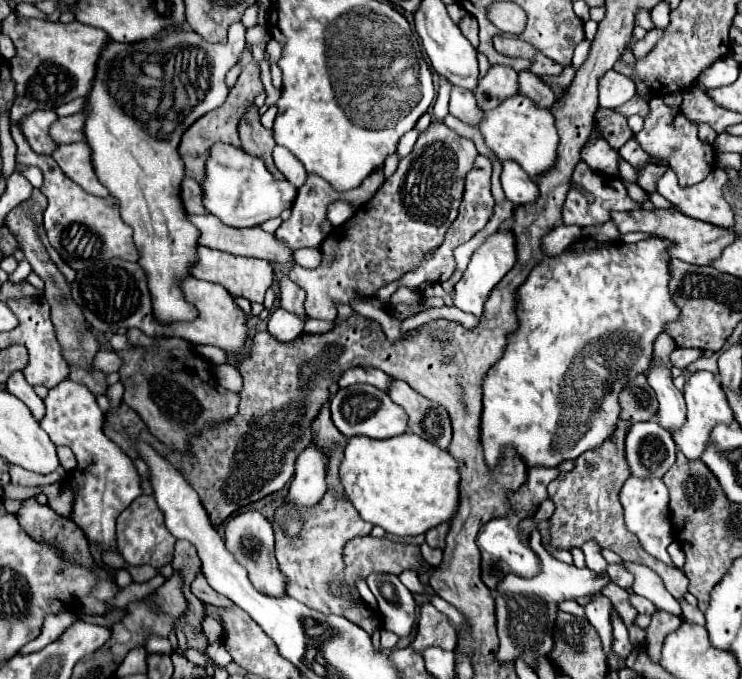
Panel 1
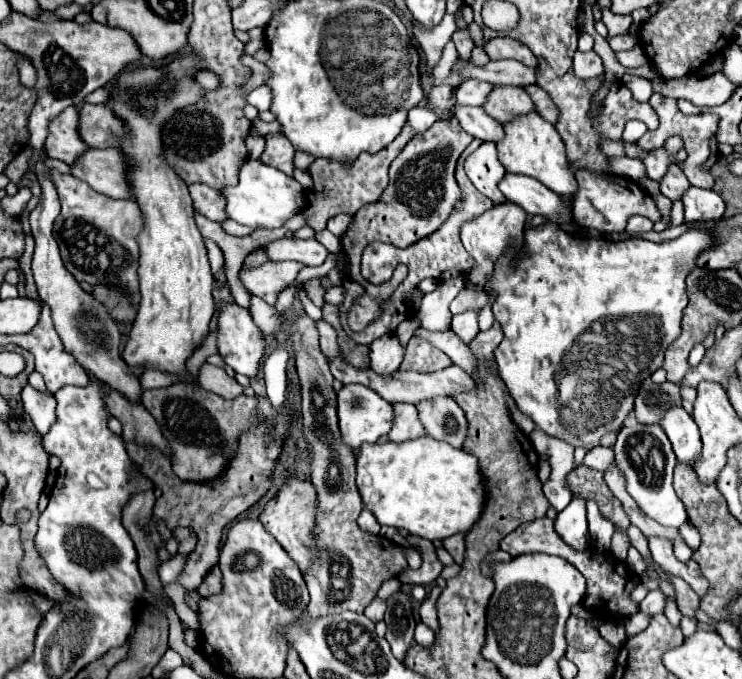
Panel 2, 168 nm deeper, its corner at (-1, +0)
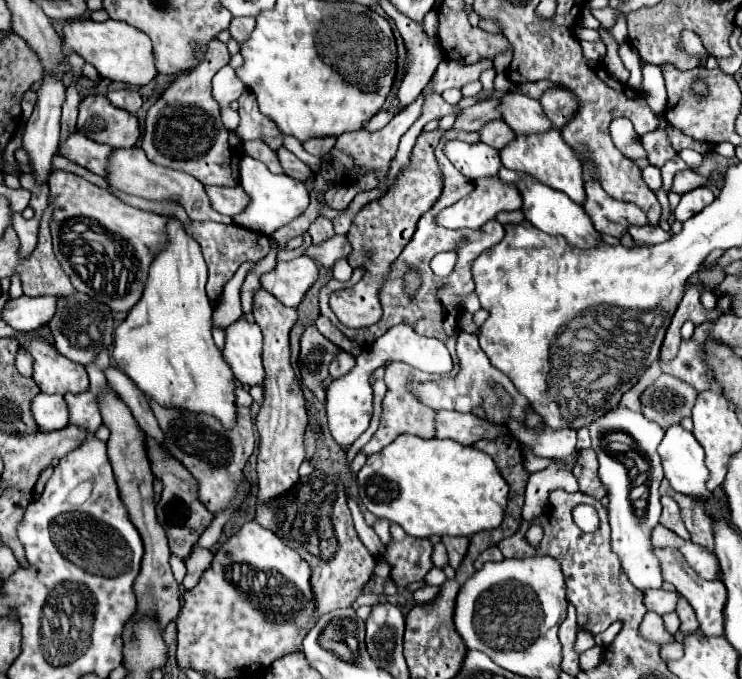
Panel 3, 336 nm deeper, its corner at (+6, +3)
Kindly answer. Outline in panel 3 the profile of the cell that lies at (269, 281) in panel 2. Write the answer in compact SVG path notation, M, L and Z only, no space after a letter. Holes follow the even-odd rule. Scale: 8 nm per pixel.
M302 255L298 259L278 263L270 273L262 275L262 287L272 293L280 303L298 307L306 291L318 279L318 265L314 259Z

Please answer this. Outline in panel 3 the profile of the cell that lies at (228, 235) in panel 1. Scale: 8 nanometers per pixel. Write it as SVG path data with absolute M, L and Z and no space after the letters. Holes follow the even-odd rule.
M334 235L332 239L324 241L322 245L308 245L306 247L308 257L312 257L314 261L318 261L330 269L334 267L334 263L338 259L348 259L350 253L352 253L352 247L350 247L348 239L342 235Z

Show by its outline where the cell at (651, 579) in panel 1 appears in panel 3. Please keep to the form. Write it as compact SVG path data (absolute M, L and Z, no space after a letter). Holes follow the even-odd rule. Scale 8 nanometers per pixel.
M648 611L648 613L644 615L638 631L640 631L640 635L642 635L644 639L648 639L648 641L652 641L652 643L658 643L658 645L666 645L666 643L672 643L672 641L674 641L674 637L666 631L662 617L656 615L656 613L652 613L652 611Z

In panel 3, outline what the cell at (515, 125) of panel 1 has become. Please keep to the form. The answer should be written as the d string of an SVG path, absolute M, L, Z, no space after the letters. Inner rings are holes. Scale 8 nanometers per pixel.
M548 131L542 135L518 135L510 145L506 145L500 151L500 159L502 165L512 169L512 171L520 171L526 173L530 177L534 177L536 181L566 193L572 201L576 201L578 205L584 203L584 167L580 157L576 155L576 151L572 151L572 147L568 147L568 143L564 143L560 131Z

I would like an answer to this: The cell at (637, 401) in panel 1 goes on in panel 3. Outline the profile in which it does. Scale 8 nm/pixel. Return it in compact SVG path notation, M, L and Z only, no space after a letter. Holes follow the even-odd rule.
M660 375L640 397L642 413L662 429L668 429L672 423L690 417L696 395L698 393L682 379Z

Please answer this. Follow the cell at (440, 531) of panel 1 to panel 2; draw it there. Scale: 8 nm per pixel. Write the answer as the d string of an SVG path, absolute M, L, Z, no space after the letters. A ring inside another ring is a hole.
M455 534L451 538L443 540L443 548L453 556L455 564L461 564L463 560L463 552L465 552L465 542L463 542L463 534Z

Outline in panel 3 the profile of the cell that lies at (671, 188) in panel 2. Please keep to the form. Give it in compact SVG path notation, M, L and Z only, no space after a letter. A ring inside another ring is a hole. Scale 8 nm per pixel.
M686 169L686 171L676 173L676 177L674 177L674 185L672 185L672 191L676 191L676 193L682 195L682 193L688 193L688 191L700 187L700 185L706 185L706 179L704 179L702 175L698 175L696 171Z

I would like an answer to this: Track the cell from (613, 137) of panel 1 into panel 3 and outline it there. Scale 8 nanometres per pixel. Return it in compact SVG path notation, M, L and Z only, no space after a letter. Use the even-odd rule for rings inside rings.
M658 129L644 135L642 145L648 151L650 165L656 165L656 167L662 167L666 161L670 161L676 155L672 145L668 143L668 135L664 135L664 131L658 131Z

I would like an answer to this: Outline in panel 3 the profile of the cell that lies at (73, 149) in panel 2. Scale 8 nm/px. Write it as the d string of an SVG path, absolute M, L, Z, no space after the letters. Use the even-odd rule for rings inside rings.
M72 133L62 145L60 145L60 155L64 155L66 159L74 161L76 165L100 175L100 177L108 177L108 155L114 149L108 145L100 145L88 137L84 137L82 133Z

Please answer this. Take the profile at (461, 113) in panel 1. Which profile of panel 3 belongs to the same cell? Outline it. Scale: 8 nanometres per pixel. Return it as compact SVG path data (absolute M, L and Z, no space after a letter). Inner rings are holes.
M490 121L480 131L480 141L484 141L486 145L498 151L504 149L512 139L516 139L516 133L504 121Z

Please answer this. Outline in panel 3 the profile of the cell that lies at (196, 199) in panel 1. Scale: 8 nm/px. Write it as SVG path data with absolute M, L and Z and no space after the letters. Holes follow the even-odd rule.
M206 187L206 193L212 201L212 207L224 215L238 215L248 207L248 195L244 195L244 189L238 187Z

